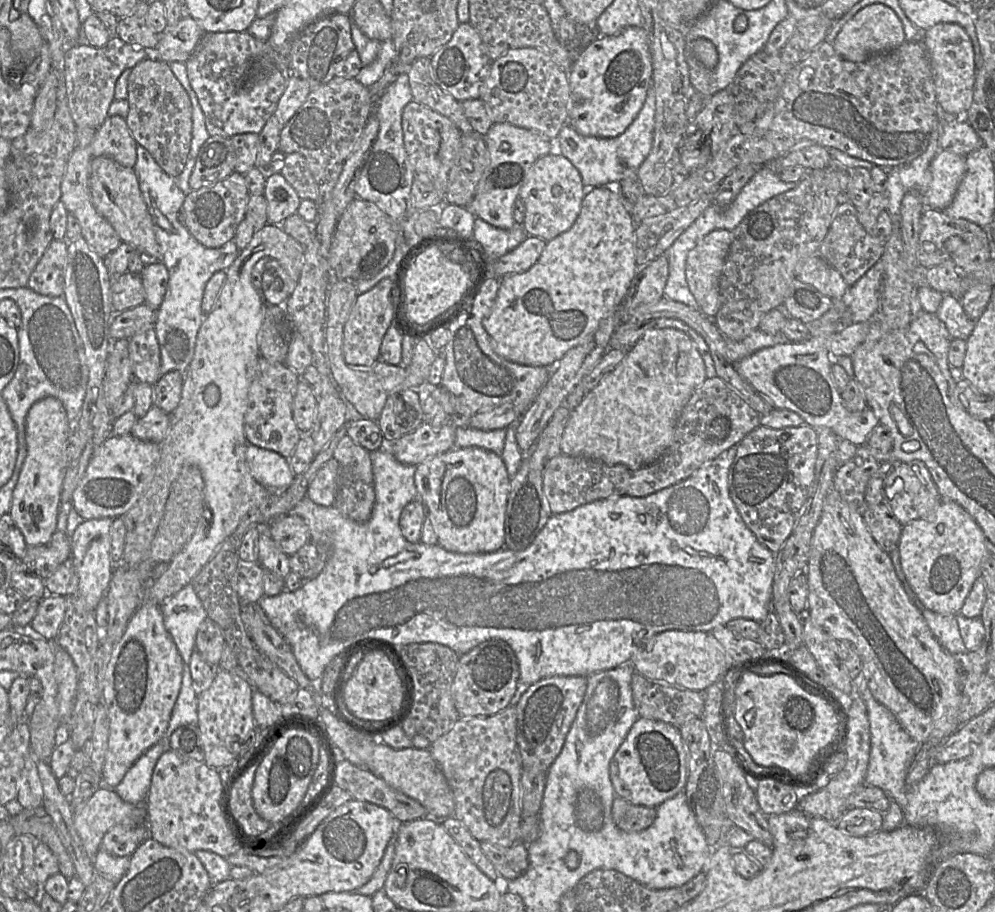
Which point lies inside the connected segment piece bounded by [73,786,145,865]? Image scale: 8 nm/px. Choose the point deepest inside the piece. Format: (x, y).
(104, 809)

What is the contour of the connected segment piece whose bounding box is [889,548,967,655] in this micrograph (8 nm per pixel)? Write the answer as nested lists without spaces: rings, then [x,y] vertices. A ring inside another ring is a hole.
[[[898,548],[892,550],[889,555],[892,560],[896,575],[900,580],[905,592],[907,593],[911,602],[920,610],[935,638],[948,652],[952,653],[953,655],[961,655],[966,652],[967,650],[960,635],[955,614],[937,613],[926,608],[921,603],[905,578],[900,563]]]

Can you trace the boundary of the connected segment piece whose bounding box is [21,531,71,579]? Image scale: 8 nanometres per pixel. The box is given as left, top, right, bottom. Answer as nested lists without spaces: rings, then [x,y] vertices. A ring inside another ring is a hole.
[[[55,531],[43,545],[28,546],[21,561],[28,570],[42,579],[52,575],[56,569],[71,558],[70,537],[65,532]]]

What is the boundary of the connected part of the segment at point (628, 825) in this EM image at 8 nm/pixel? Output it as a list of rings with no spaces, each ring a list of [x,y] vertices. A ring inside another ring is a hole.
[[[616,796],[612,805],[616,826],[626,833],[636,833],[648,828],[656,818],[656,808],[634,805]]]

